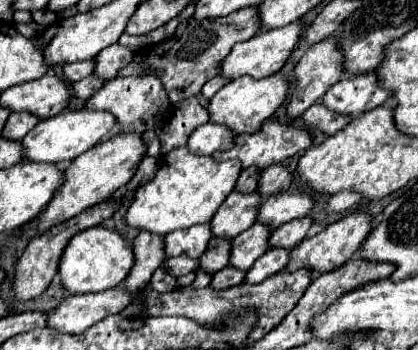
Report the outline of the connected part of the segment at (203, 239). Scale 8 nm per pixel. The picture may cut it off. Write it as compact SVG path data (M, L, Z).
M195 225L189 229L179 229L165 235L165 253L167 257L187 255L187 257L201 257L207 249L207 243L213 239L211 225Z

